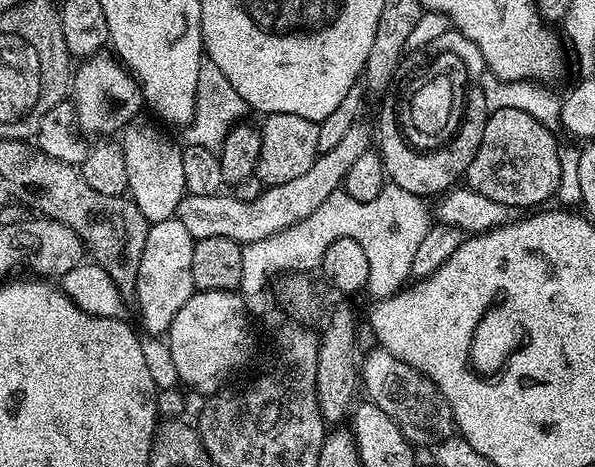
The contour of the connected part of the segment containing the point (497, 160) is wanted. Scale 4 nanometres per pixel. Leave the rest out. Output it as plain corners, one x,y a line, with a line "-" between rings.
495,107
487,115
480,146
464,177
465,187
476,194
484,194
484,198
492,198
492,202
500,202
511,210
534,210
545,205
542,203
562,184
562,156
558,153
557,138
540,121
542,120
537,115
525,107

